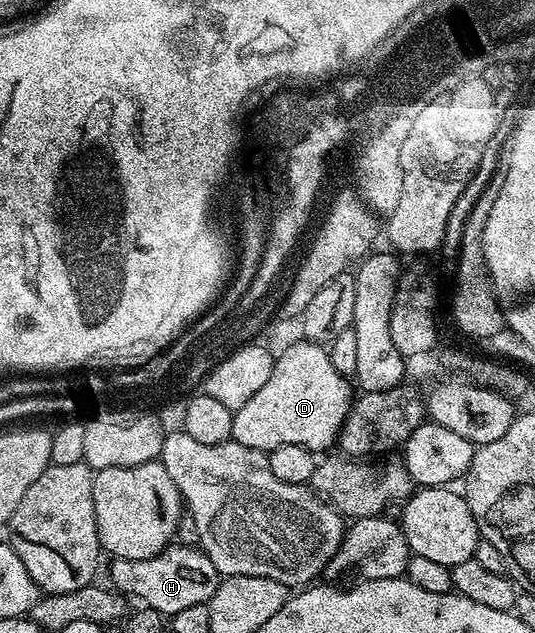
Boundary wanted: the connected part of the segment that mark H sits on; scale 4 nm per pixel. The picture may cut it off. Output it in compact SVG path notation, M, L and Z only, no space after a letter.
M180 543L166 547L153 561L115 558L112 562L111 586L119 594L142 599L147 608L160 612L164 617L173 617L184 609L207 604L222 580L211 559L199 548Z

